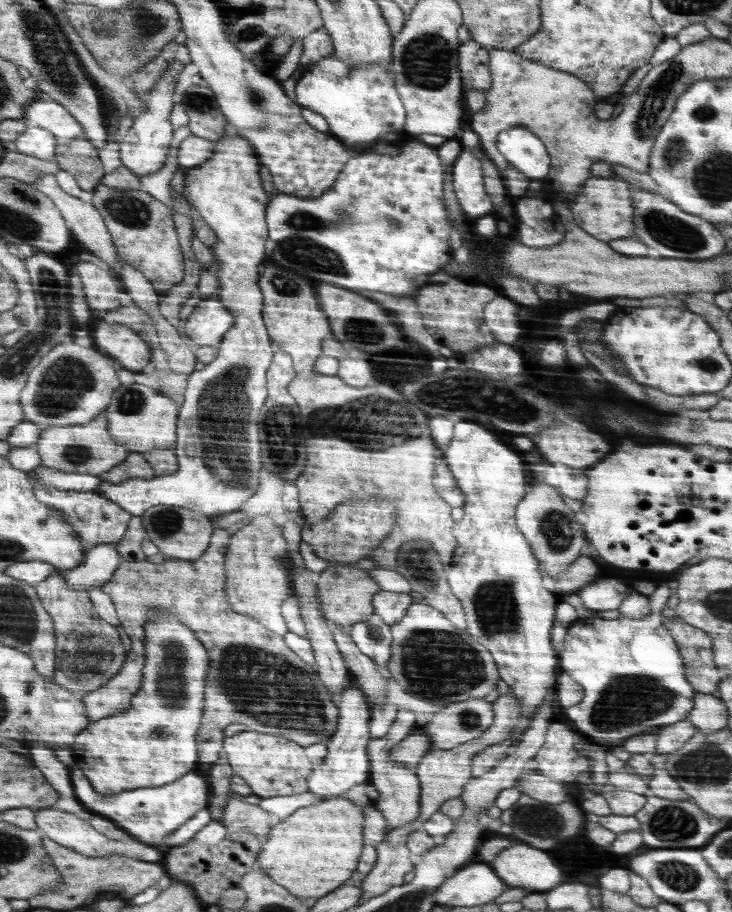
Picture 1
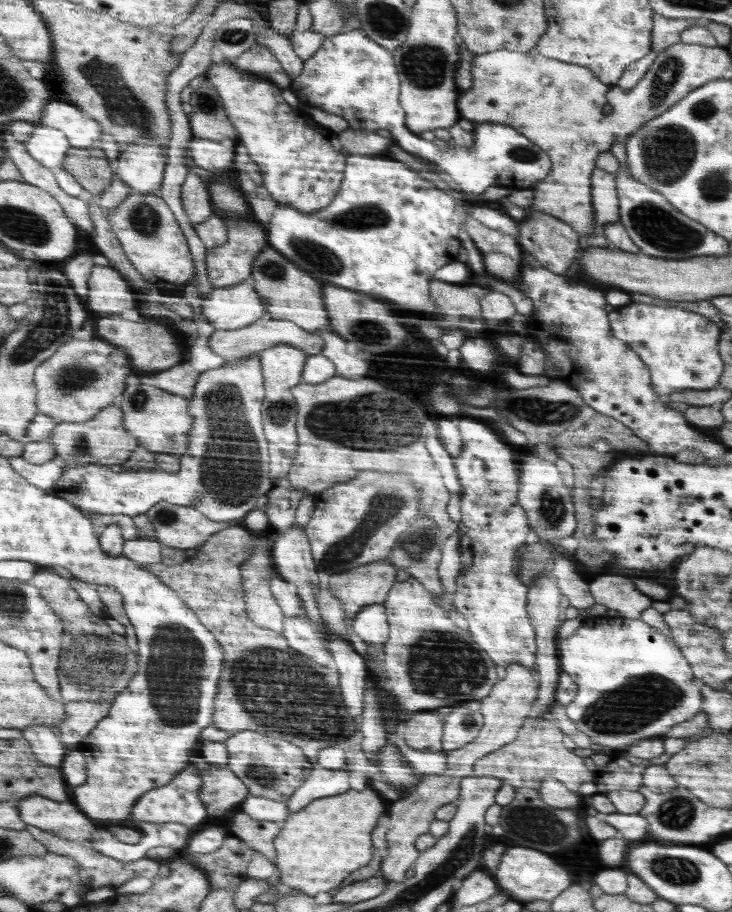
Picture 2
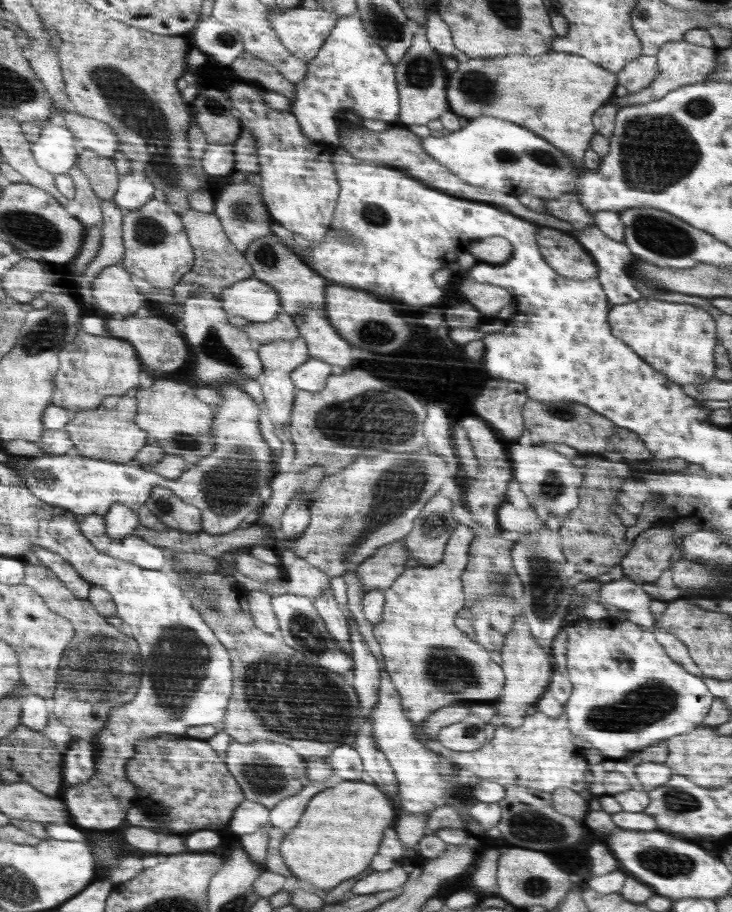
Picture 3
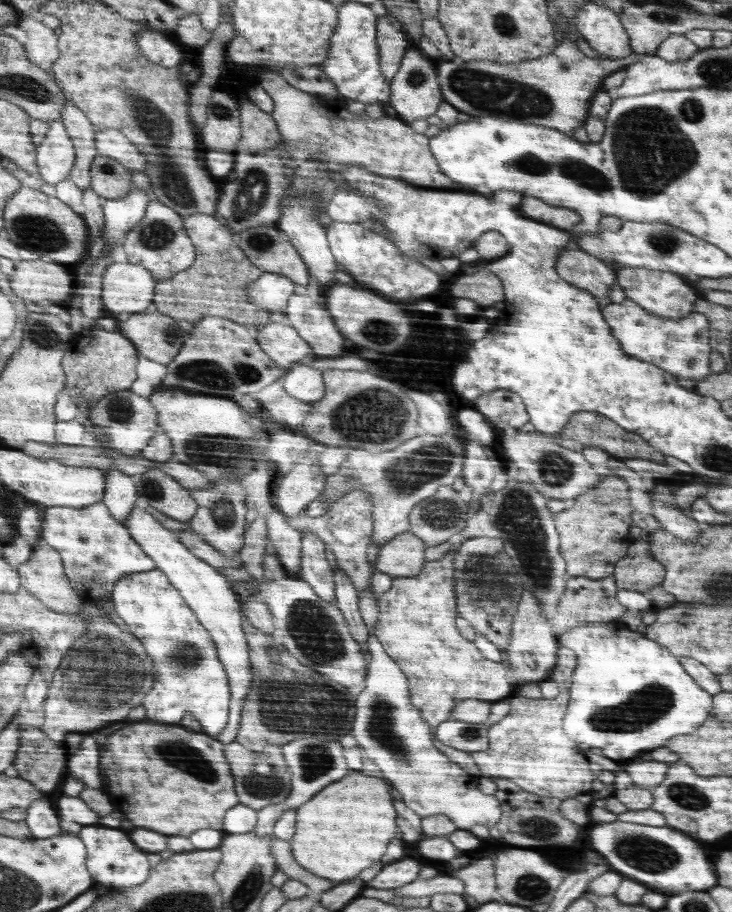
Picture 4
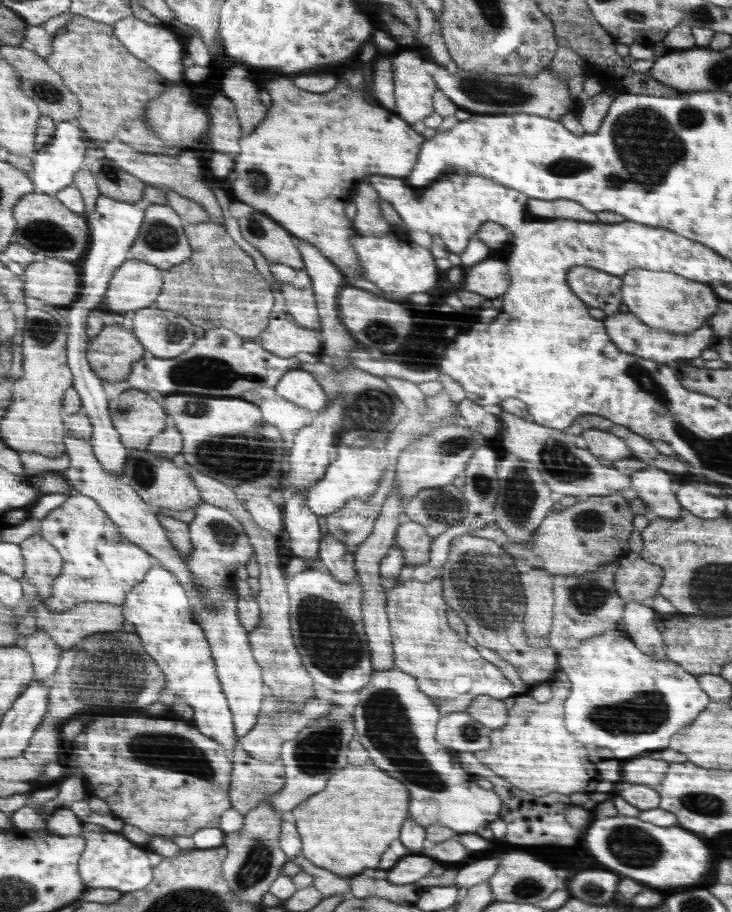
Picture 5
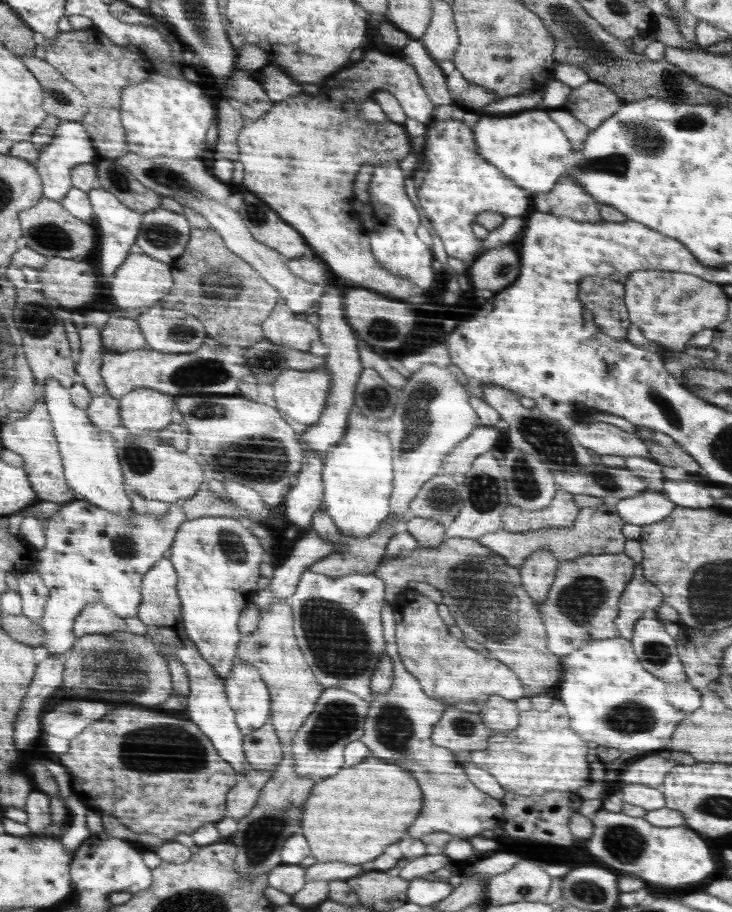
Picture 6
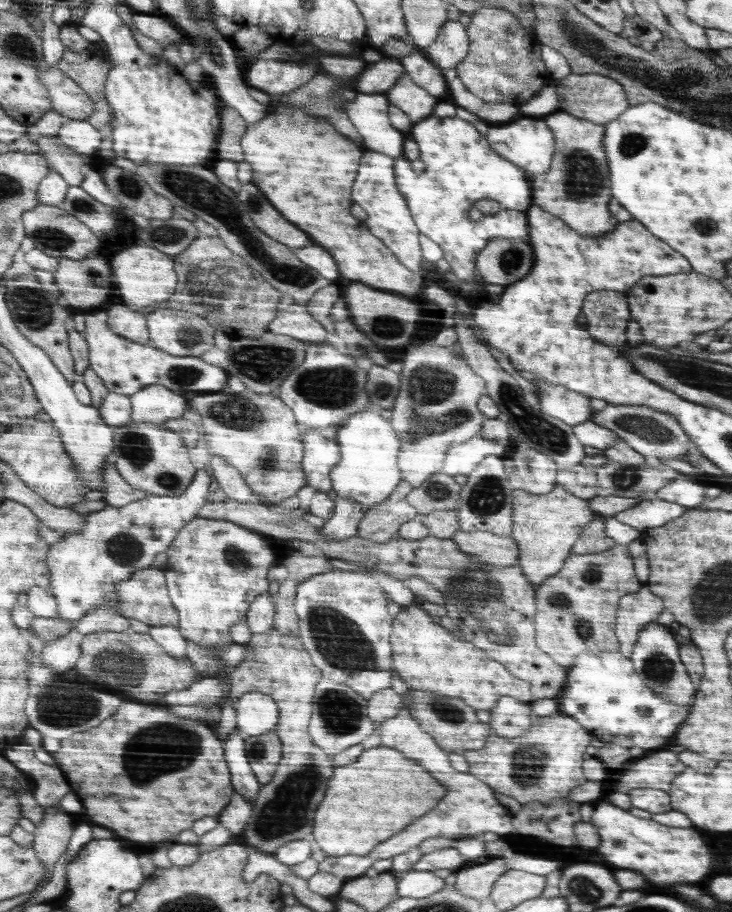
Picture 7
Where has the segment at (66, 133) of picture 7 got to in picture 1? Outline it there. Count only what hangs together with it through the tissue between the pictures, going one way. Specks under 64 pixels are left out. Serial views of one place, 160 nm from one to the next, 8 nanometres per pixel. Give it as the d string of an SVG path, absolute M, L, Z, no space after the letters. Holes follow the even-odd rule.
M27 128L22 136L17 136L16 150L28 156L35 156L42 160L54 160L57 140L55 134L52 134L45 128Z

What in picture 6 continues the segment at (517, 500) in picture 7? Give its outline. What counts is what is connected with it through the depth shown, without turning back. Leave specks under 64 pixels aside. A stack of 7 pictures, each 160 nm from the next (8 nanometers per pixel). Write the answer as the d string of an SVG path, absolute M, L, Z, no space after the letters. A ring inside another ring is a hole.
M558 488L550 504L535 511L525 511L522 507L511 504L501 516L504 521L503 529L522 533L549 528L570 528L580 514L580 506L573 495ZM546 547L533 552L522 563L521 584L529 597L537 602L538 608L548 598L558 570L560 570L560 561Z

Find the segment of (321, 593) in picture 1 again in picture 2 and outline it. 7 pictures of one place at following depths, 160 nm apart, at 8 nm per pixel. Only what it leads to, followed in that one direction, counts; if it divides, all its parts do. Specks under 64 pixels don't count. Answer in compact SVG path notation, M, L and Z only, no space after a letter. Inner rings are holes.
M388 558L324 577L330 594L343 605L348 618L364 606L383 603L397 580L397 570Z

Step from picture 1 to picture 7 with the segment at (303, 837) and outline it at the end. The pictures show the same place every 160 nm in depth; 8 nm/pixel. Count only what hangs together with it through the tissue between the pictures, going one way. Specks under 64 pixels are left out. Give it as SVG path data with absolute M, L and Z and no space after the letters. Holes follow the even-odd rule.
M364 747L362 754L348 766L336 767L330 788L317 808L314 836L320 848L330 856L358 854L366 856L376 844L402 832L420 816L430 812L446 788L434 780L426 768L406 758L395 748Z

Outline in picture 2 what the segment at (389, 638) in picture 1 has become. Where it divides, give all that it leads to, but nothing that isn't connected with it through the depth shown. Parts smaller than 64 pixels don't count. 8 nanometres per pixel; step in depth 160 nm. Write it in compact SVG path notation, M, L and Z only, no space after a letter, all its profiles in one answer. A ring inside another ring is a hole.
M383 603L364 605L352 618L354 632L368 647L380 649L389 637L389 624Z

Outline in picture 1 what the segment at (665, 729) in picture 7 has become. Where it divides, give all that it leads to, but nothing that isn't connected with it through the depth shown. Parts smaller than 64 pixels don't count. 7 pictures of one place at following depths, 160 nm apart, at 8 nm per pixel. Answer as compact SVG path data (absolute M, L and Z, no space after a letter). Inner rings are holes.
M668 581L655 588L655 592L649 596L651 611L644 618L630 618L619 616L616 619L603 619L596 615L585 619L576 619L566 629L564 649L559 652L561 665L564 672L584 688L582 702L568 707L566 714L570 720L574 720L578 730L592 736L596 742L602 744L624 744L626 736L632 738L642 732L658 730L666 725L684 720L691 708L694 708L695 690L686 680L685 664L681 657L679 646L675 644L675 638L664 626L664 617L660 610L667 604L667 598L676 593L677 582Z

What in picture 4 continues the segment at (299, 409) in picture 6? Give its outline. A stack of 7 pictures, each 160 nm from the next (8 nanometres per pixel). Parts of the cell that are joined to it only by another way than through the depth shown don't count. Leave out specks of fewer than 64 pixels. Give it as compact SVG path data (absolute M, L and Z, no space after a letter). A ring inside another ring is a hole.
M308 364L295 365L282 377L283 390L290 396L305 403L316 402L325 395L326 379L320 369L311 368Z

